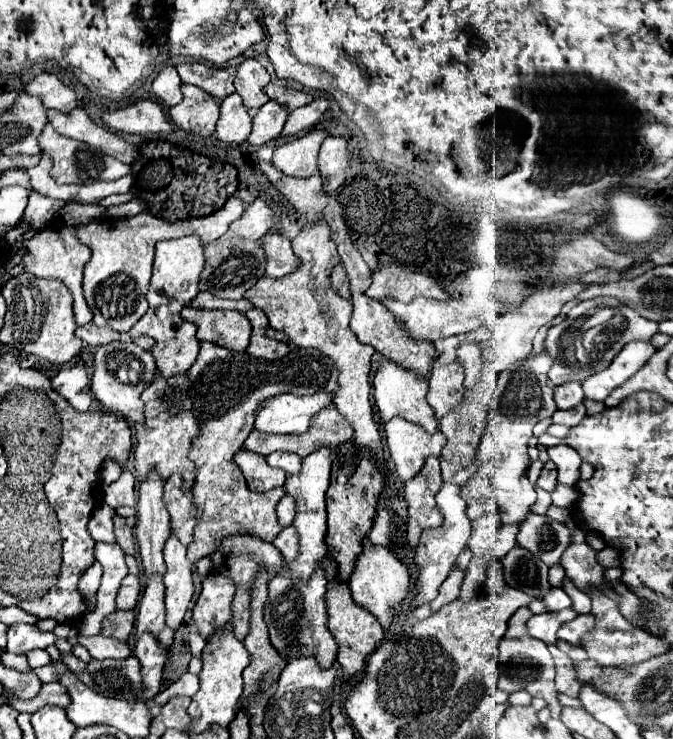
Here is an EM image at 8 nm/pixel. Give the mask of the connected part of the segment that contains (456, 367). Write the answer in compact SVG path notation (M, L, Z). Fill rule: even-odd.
M435 360L433 372L429 378L429 394L427 402L435 410L435 418L441 420L453 408L461 406L463 402L463 366L459 360L445 364Z

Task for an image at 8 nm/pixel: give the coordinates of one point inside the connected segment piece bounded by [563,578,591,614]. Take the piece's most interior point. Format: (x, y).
(580, 600)

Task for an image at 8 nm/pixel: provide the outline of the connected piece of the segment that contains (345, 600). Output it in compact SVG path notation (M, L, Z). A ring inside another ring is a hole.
M329 560L327 568L325 568L325 576L329 580L327 584L327 608L329 608L329 632L333 634L335 642L337 642L337 662L341 664L341 670L345 674L345 678L353 678L355 674L363 672L363 668L367 666L367 658L369 654L373 654L373 650L383 642L383 630L381 626L375 622L375 618L371 614L367 614L367 610L363 610L361 606L355 606L351 592L347 590L347 582L337 580L337 570L333 560Z

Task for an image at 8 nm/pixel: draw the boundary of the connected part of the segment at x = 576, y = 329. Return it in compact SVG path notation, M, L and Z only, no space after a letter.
M589 300L577 304L567 318L553 326L547 334L545 340L545 348L549 352L549 356L555 360L553 368L549 370L549 382L553 386L569 382L569 380L579 380L583 382L587 376L597 374L599 370L605 370L611 362L611 358L615 358L615 354L619 354L619 350L633 340L643 340L649 342L653 336L657 334L657 322L651 322L639 314L635 314L631 308L627 306L611 306L605 308L601 306L597 312L593 312L593 316L589 314Z

